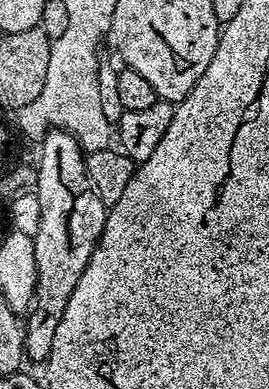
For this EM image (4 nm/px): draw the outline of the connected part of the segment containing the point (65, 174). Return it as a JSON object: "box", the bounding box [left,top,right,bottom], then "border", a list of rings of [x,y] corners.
{"box":[24,129,108,364],"border":[[[49,129],[39,140],[38,147],[40,159],[34,190],[38,205],[42,205],[42,221],[38,221],[38,233],[34,237],[38,269],[34,307],[44,315],[36,315],[26,323],[24,354],[29,360],[43,364],[50,357],[54,329],[58,329],[58,321],[62,321],[66,301],[70,301],[70,293],[74,293],[74,285],[78,285],[78,277],[82,277],[100,240],[108,211],[88,178],[86,152],[73,135],[68,131]]]}

